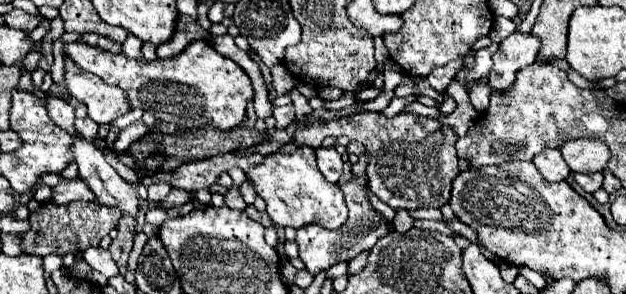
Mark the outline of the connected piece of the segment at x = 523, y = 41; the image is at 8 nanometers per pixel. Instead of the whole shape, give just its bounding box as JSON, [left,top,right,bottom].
[489,30,541,92]

